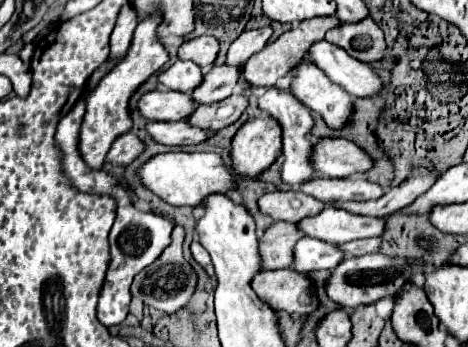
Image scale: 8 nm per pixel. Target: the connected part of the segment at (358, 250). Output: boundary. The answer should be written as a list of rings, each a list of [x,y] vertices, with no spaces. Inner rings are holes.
[[[362,238],[362,240],[352,240],[346,244],[340,244],[338,248],[344,252],[346,258],[352,258],[352,256],[364,256],[364,254],[376,252],[378,246],[380,246],[380,238]]]

